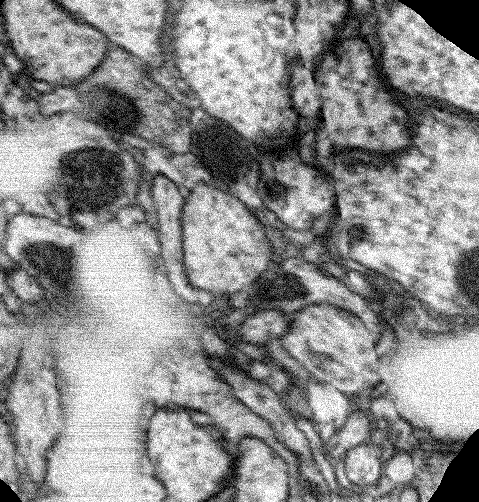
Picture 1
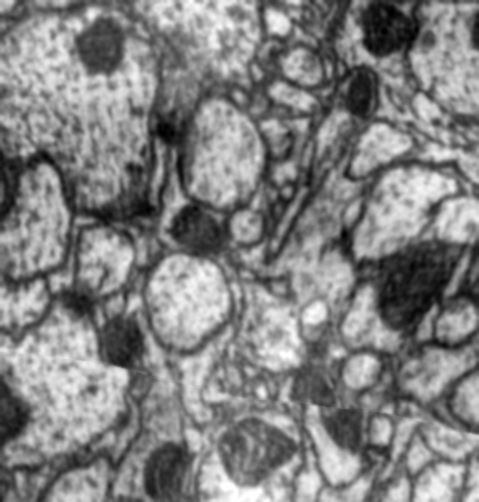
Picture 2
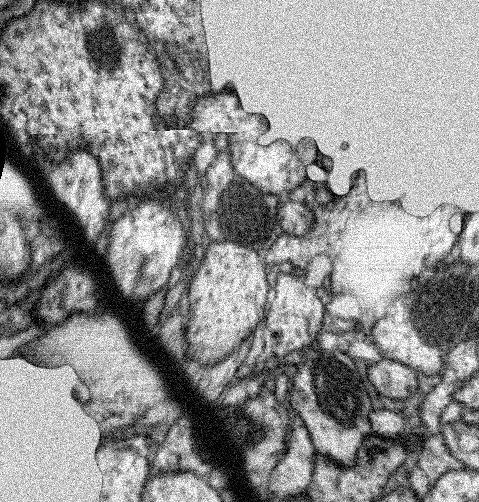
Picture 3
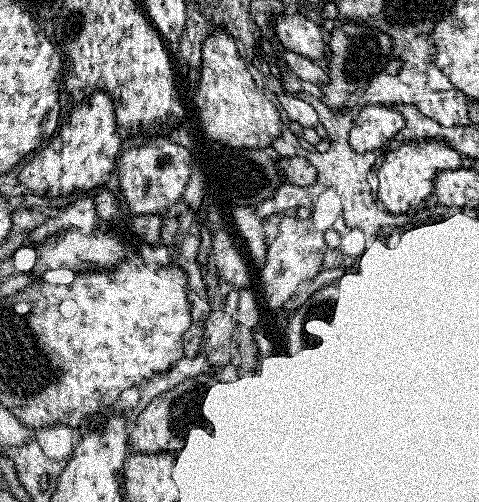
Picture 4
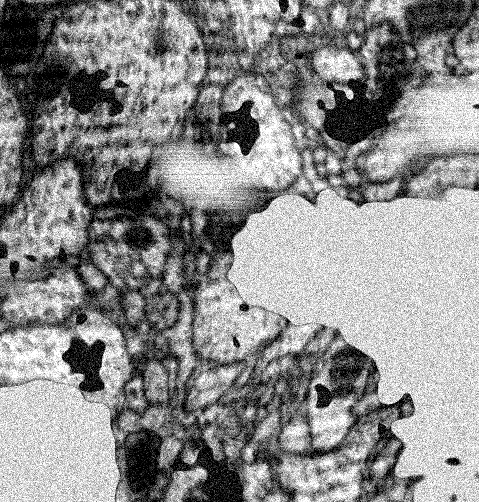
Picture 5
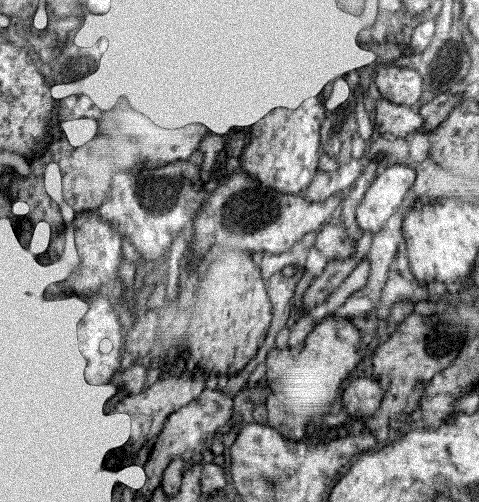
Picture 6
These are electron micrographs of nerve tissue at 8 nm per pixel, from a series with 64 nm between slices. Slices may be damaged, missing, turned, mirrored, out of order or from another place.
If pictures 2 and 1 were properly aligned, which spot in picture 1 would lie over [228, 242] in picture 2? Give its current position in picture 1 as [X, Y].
[250, 311]

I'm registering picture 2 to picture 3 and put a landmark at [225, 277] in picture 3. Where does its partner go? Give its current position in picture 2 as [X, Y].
[181, 284]

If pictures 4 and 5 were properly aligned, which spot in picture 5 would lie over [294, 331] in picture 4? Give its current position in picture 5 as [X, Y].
[319, 373]

